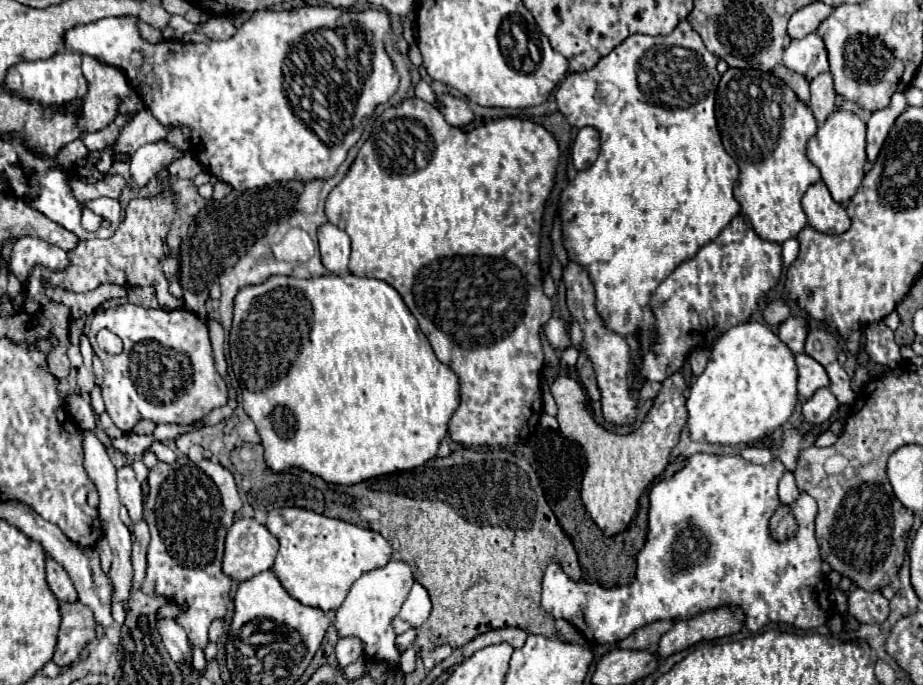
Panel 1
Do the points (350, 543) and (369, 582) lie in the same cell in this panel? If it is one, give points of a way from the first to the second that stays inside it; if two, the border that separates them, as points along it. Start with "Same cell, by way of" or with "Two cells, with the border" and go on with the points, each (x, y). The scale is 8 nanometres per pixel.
Two cells, with the border (333, 613), (342, 605), (356, 579), (359, 579), (364, 573), (368, 573), (368, 571), (385, 567), (391, 560)

